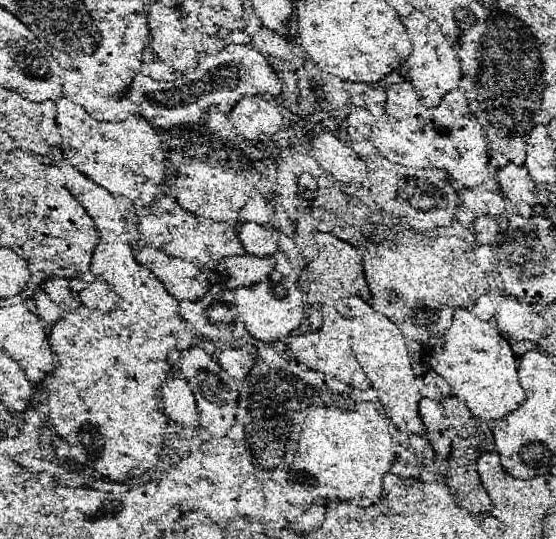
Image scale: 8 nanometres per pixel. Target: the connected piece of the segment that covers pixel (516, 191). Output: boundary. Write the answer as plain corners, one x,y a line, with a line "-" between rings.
506,164
500,172
498,172
498,182
502,186
502,190
506,192
506,198
512,206
516,204
534,204
534,196
536,196
536,184
530,180
528,170
522,164

